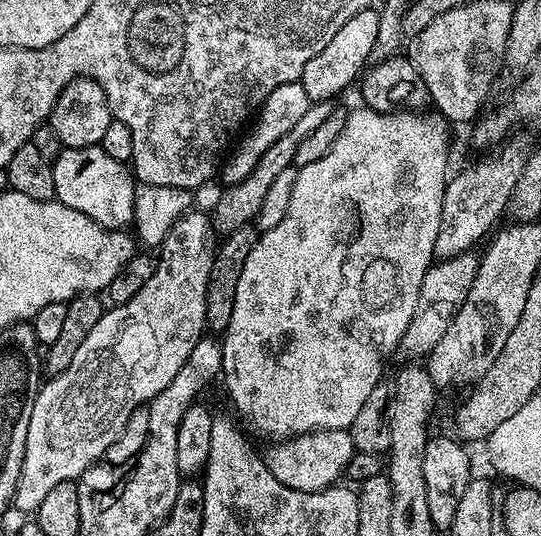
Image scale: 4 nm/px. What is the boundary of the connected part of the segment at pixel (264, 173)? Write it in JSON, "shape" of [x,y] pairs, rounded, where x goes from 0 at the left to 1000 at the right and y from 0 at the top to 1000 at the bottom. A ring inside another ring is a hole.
{"shape":[[[575,190],[569,209],[562,209],[562,218],[532,246],[525,246],[518,261],[497,271],[495,280],[481,291],[481,299],[473,299],[473,313],[466,313],[466,321],[458,321],[451,336],[444,336],[434,347],[418,347],[412,353],[412,362],[405,366],[396,392],[392,390],[392,422],[405,438],[425,437],[436,425],[468,416],[475,409],[481,381],[488,381],[488,366],[494,364],[495,351],[501,349],[510,326],[521,315],[543,308],[543,291],[547,276],[555,276],[555,261],[562,261],[569,246],[577,246],[591,231],[599,231],[599,224],[606,224],[610,203],[614,203],[610,190]]]}

